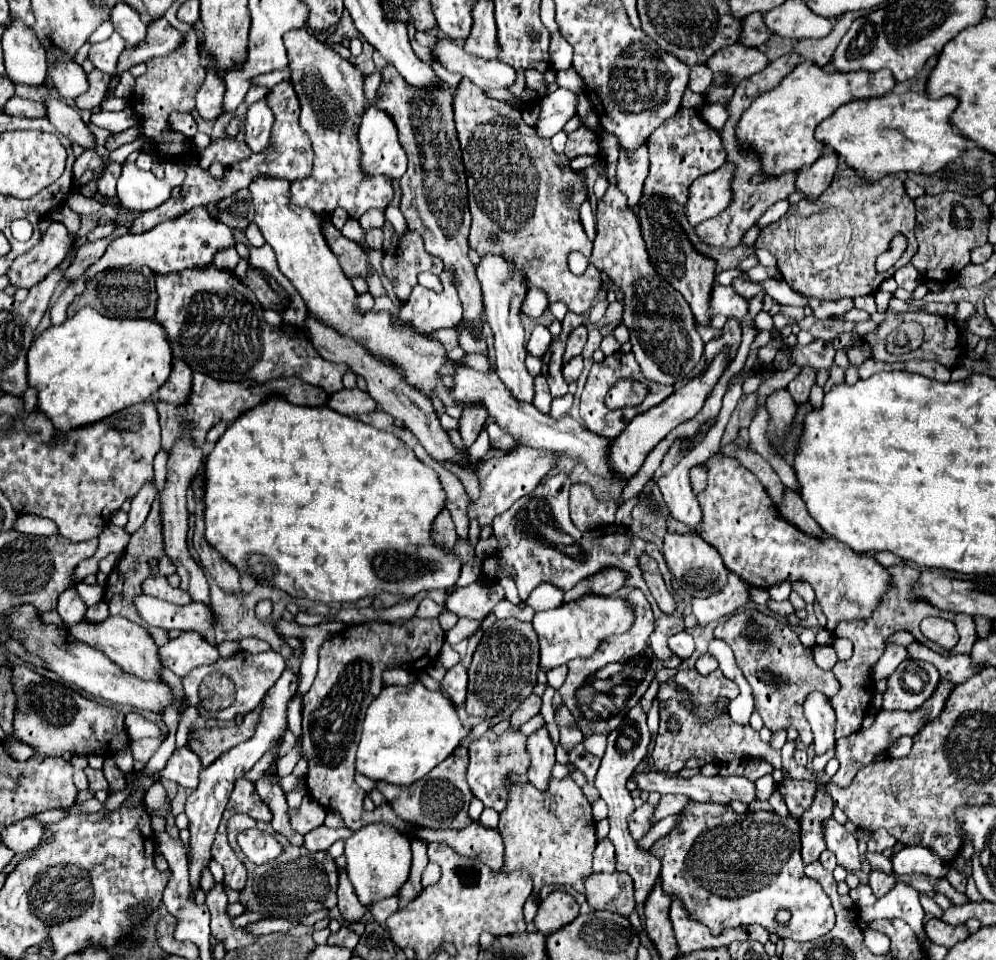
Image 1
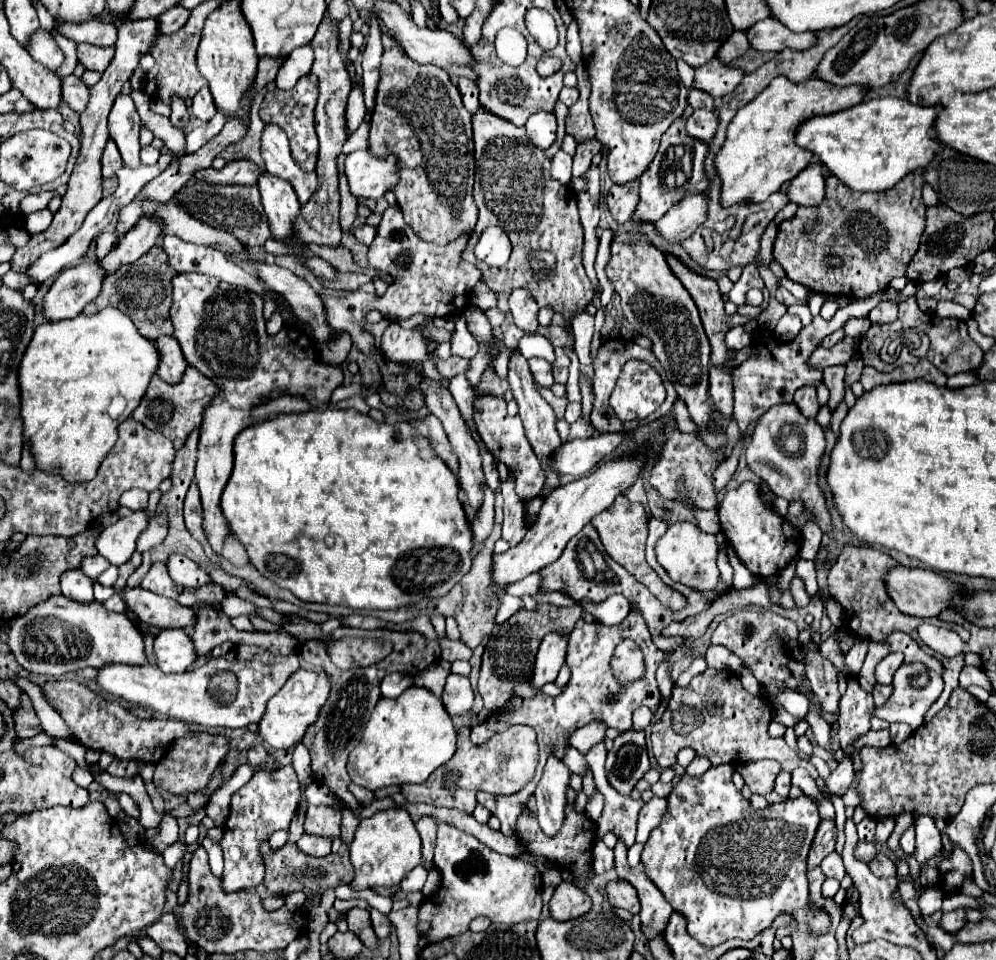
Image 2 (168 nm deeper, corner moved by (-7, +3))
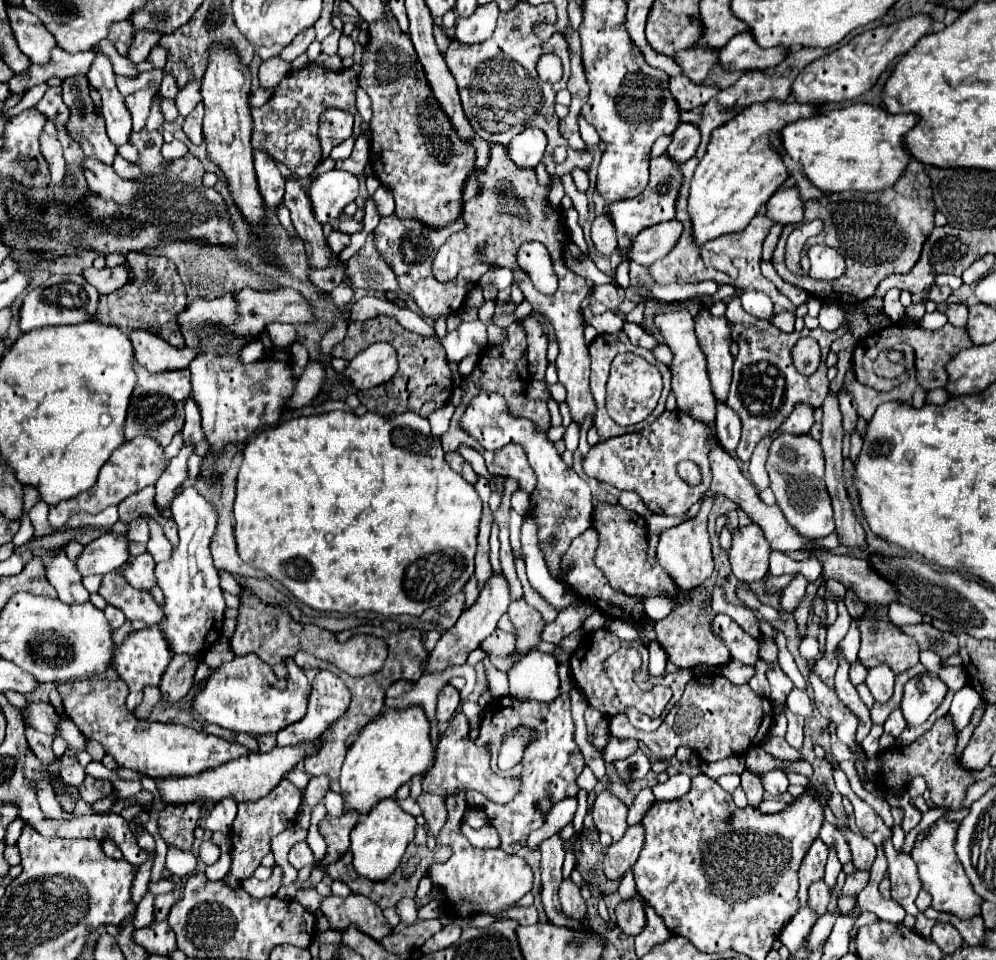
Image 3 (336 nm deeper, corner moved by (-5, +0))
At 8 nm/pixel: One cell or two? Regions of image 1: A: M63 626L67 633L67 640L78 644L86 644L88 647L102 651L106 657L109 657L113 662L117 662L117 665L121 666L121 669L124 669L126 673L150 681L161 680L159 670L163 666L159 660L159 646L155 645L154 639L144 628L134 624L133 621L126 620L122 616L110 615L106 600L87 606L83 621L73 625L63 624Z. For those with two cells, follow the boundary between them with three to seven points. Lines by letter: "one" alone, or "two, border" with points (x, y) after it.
A: two, border (109, 615), (96, 622), (84, 618)

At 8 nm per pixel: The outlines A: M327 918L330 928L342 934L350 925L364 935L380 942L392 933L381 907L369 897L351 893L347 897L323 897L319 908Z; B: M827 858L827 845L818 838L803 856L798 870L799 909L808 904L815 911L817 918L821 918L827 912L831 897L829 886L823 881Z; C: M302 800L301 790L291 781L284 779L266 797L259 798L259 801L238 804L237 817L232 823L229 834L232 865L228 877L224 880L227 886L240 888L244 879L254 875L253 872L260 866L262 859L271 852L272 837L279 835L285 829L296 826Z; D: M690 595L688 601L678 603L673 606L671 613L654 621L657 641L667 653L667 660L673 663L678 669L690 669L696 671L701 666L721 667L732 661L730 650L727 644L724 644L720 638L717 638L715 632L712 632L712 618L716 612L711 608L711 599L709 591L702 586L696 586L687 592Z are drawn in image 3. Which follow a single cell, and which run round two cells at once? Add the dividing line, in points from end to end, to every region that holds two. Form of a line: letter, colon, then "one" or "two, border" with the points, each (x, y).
A: one
B: two, border (822, 880), (816, 880), (807, 889), (808, 903)
C: one
D: one

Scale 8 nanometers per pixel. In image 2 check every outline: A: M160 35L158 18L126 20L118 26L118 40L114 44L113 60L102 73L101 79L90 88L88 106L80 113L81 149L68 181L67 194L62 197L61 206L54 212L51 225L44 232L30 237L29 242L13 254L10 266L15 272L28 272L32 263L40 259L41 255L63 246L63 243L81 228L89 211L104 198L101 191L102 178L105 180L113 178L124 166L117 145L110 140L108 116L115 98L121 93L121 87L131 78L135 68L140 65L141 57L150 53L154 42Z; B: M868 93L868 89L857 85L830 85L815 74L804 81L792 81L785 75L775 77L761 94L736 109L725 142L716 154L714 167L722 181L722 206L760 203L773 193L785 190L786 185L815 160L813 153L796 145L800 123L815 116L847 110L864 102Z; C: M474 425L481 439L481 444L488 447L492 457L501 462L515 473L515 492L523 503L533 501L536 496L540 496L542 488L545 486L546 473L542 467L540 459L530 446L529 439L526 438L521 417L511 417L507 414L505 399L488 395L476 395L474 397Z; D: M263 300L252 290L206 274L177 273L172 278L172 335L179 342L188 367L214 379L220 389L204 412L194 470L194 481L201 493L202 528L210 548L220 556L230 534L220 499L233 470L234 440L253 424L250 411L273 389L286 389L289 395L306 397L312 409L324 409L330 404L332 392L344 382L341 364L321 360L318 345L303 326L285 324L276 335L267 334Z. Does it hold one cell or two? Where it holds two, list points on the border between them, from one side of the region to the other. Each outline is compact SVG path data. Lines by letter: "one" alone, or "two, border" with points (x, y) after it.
A: two, border (109, 138), (105, 142), (104, 150), (100, 157), (102, 177)
B: one
C: one
D: one

